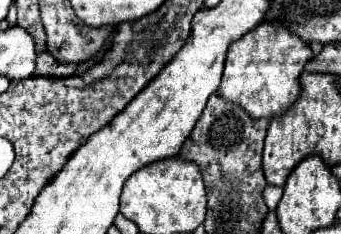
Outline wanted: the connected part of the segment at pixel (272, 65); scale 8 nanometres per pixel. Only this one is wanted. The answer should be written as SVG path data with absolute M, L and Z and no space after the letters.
M262 22L230 44L218 94L226 102L238 104L254 120L282 116L298 98L298 76L310 58L312 50L308 44L284 30L280 24Z

